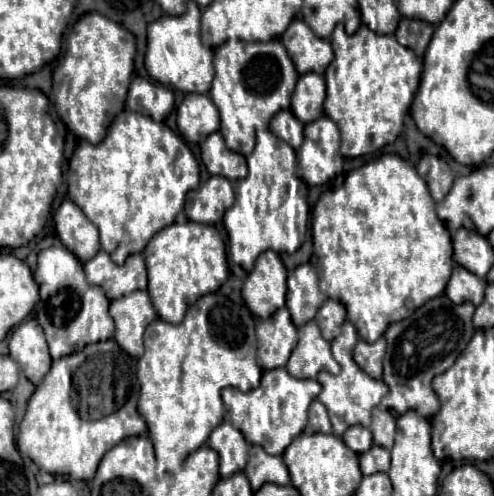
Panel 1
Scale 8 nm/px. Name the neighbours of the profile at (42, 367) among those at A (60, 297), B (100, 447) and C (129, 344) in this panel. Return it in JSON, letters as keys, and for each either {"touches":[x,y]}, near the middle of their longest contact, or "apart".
{"A":{"touches":[44,335]},"B":{"touches":[46,374]},"C":"apart"}

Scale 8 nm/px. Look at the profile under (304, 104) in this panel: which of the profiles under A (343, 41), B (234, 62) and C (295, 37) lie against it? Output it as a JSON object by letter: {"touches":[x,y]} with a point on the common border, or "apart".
{"A":{"touches":[325,94]},"B":{"touches":[293,91]},"C":{"touches":[313,72]}}

